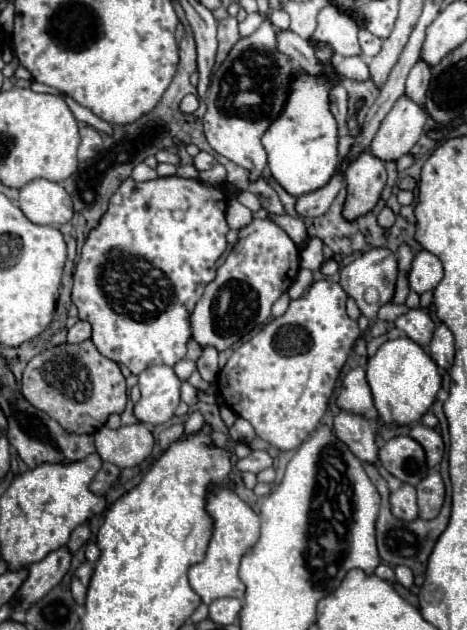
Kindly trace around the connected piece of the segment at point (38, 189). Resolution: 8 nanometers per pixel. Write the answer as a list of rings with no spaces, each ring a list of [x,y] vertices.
[[[38,178],[20,188],[18,206],[34,224],[62,226],[74,216],[70,194],[56,182]]]

